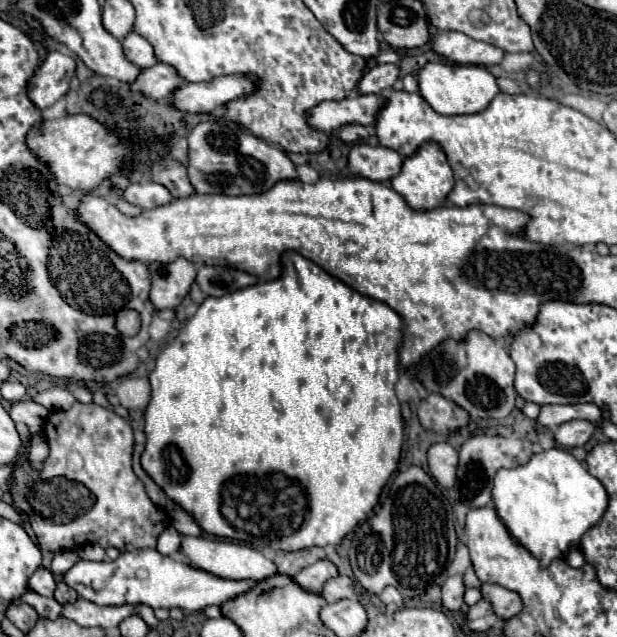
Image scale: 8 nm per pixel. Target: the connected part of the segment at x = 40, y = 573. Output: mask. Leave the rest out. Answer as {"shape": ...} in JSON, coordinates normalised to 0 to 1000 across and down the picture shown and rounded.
{"shape":[[[63,890],[50,903],[44,925],[53,928],[53,931],[63,931],[70,937],[86,937],[86,928],[89,928],[89,906],[86,906],[86,900],[79,893],[73,893],[73,890]]]}

